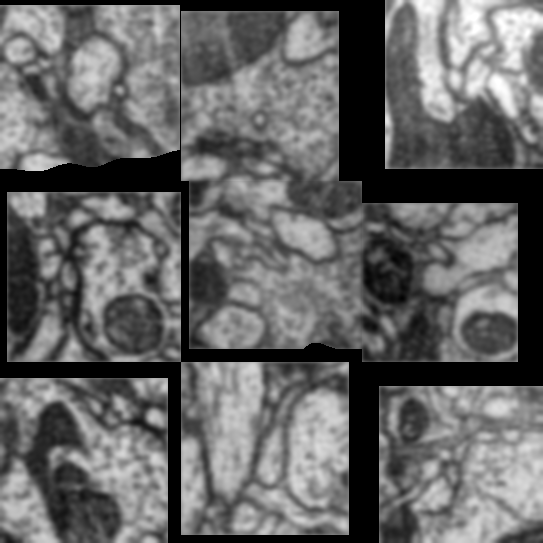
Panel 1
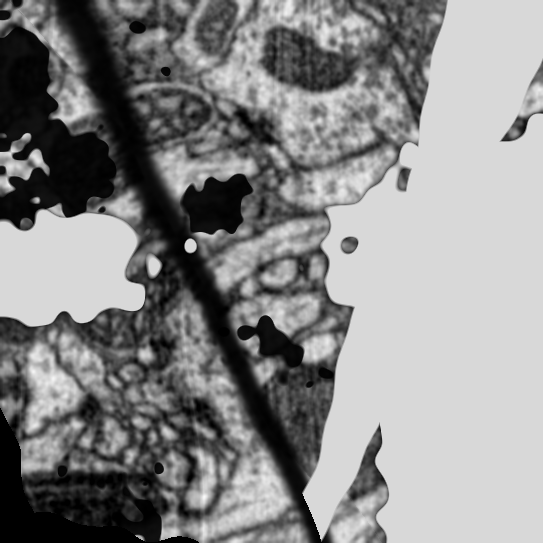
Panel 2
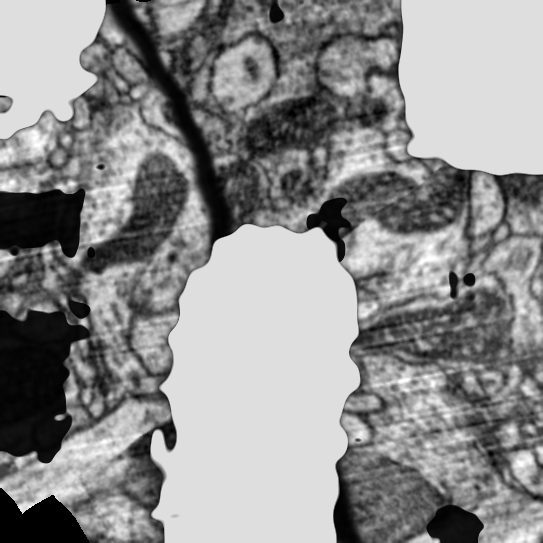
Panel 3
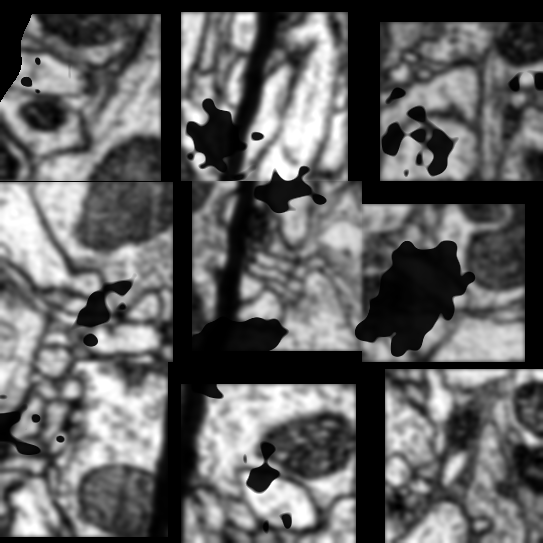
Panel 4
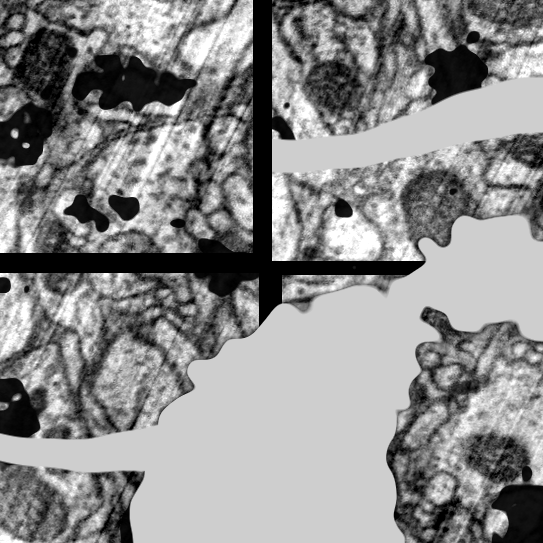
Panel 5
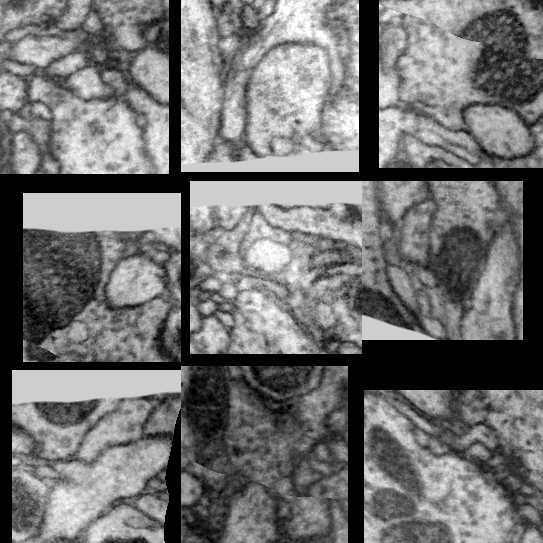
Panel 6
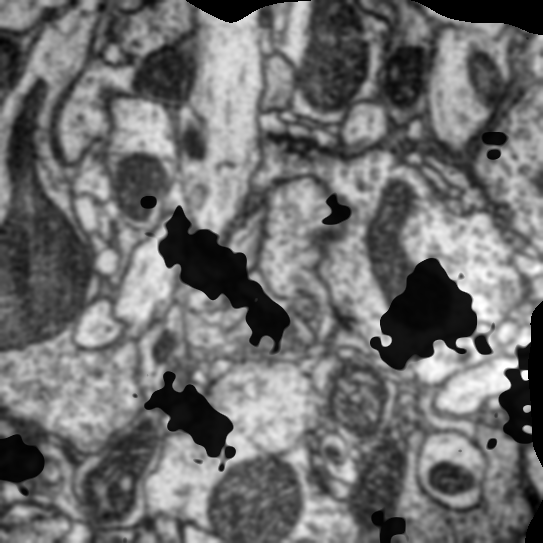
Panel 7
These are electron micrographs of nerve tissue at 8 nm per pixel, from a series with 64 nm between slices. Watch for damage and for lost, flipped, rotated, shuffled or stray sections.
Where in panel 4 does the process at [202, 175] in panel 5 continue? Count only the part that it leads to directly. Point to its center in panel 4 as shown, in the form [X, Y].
[71, 390]

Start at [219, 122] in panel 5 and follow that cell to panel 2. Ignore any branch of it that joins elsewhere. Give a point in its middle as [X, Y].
[171, 470]

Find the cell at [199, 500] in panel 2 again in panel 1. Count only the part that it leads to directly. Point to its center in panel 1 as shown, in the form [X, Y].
[202, 167]

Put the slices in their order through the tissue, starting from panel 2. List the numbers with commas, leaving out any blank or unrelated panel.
2, 3, 7, 1, 6, 4, 5

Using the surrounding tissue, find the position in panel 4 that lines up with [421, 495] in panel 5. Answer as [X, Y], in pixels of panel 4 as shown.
[414, 479]

